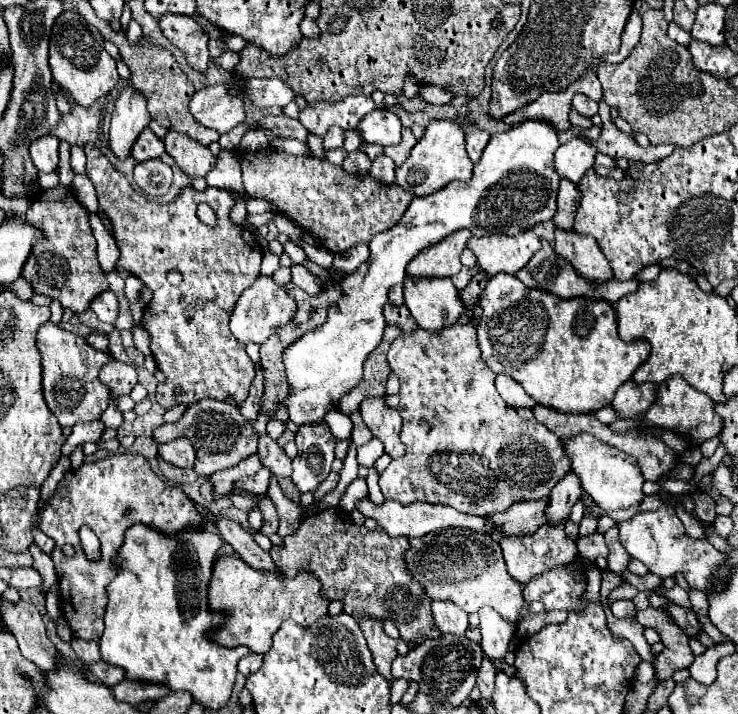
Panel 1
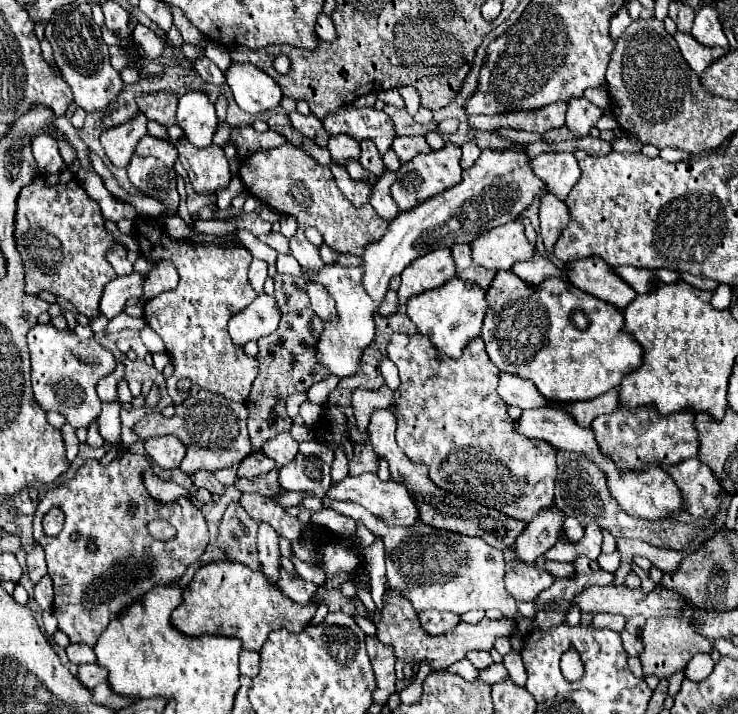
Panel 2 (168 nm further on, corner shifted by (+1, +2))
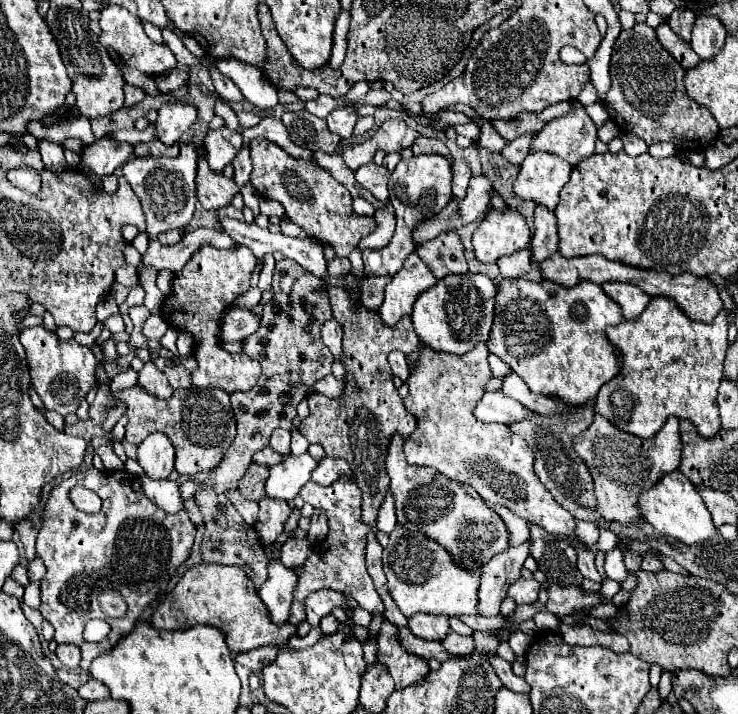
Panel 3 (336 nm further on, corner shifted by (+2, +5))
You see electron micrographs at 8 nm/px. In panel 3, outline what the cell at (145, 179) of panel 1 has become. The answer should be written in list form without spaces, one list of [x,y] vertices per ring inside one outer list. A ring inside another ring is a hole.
[[[181,145],[181,153],[175,159],[165,157],[135,157],[123,165],[123,177],[133,187],[135,195],[141,199],[143,213],[147,217],[147,237],[155,239],[159,233],[171,229],[185,229],[195,211],[195,171],[197,171],[197,151],[193,145]]]

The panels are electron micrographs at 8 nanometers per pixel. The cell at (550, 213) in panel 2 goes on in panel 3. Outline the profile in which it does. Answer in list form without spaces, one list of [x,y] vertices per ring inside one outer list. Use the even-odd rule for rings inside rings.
[[[545,205],[535,207],[535,235],[531,241],[533,259],[545,261],[557,251],[557,219]]]

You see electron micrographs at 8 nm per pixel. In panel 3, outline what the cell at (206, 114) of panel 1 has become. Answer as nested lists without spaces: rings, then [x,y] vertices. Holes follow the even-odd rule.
[[[173,101],[161,105],[157,119],[159,141],[167,145],[177,143],[183,133],[187,133],[193,125],[197,125],[197,121],[199,121],[199,109],[193,103]]]

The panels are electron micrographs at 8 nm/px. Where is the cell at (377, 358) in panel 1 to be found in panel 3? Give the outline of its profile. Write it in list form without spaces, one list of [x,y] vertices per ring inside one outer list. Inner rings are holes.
[[[329,287],[329,303],[333,309],[333,317],[343,325],[343,357],[339,359],[347,371],[343,393],[335,399],[311,393],[307,397],[311,407],[311,417],[301,421],[299,433],[309,439],[309,443],[319,443],[329,457],[349,461],[355,483],[363,491],[363,521],[373,527],[373,533],[367,537],[367,571],[375,583],[377,593],[385,603],[385,619],[397,627],[407,627],[407,617],[397,609],[395,601],[389,597],[387,581],[381,565],[381,547],[375,541],[375,519],[377,509],[385,497],[389,477],[385,471],[385,453],[389,445],[389,437],[393,433],[401,433],[407,439],[413,431],[413,419],[403,407],[403,399],[397,395],[397,388],[393,385],[393,373],[387,363],[387,355],[391,351],[409,351],[413,353],[419,347],[419,337],[411,325],[411,317],[401,317],[397,325],[389,327],[377,315],[363,305],[355,305],[349,291],[341,287]],[[355,387],[361,387],[357,391]]]

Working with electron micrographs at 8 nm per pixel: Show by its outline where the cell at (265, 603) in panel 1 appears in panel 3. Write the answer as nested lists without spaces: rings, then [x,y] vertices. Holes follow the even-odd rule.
[[[199,563],[191,567],[175,585],[175,589],[161,601],[151,617],[151,623],[157,629],[165,631],[181,631],[195,625],[217,627],[227,635],[227,645],[233,655],[263,645],[285,645],[289,637],[297,635],[297,625],[277,625],[271,621],[265,603],[261,601],[253,581],[247,577],[245,571],[215,563]]]

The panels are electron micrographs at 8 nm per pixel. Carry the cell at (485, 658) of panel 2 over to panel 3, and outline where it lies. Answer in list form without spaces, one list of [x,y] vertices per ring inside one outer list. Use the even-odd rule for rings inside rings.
[[[451,631],[451,633],[447,633],[443,647],[455,655],[471,655],[475,651],[475,641],[473,641],[473,637],[463,637],[463,635]]]

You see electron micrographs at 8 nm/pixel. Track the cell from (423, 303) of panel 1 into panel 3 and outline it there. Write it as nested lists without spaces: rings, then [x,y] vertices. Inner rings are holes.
[[[449,275],[439,279],[431,289],[423,291],[413,305],[413,327],[421,343],[439,353],[465,355],[475,343],[487,341],[493,323],[495,283],[487,275]]]

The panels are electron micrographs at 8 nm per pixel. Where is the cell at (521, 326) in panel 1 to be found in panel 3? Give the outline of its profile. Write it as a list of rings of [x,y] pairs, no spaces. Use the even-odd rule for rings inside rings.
[[[503,279],[497,285],[495,295],[495,319],[489,333],[489,353],[505,361],[537,395],[559,397],[569,405],[581,405],[597,397],[599,389],[621,371],[621,353],[607,339],[605,327],[619,325],[623,321],[621,307],[605,297],[599,285],[589,281],[577,283],[573,289],[565,289],[553,281],[525,281],[525,279]]]

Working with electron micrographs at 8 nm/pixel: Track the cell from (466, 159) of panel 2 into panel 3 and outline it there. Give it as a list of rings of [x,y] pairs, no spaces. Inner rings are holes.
[[[455,159],[453,161],[453,195],[463,197],[467,191],[471,179],[471,169],[465,159]]]

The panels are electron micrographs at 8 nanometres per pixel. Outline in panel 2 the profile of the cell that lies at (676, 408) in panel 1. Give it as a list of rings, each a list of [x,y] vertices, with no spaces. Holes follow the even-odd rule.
[[[638,408],[634,412],[610,412],[602,414],[592,422],[594,438],[606,456],[618,460],[622,470],[642,470],[646,464],[652,466],[676,466],[686,458],[694,458],[698,452],[698,432],[694,430],[694,414],[684,410],[668,416],[660,416],[656,408]]]

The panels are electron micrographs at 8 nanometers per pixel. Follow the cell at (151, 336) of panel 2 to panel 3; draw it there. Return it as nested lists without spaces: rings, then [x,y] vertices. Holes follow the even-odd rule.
[[[151,315],[143,325],[143,335],[147,339],[161,339],[167,333],[169,325],[161,315]]]

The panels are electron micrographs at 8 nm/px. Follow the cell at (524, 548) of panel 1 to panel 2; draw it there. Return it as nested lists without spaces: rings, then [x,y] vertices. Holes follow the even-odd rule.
[[[510,550],[504,552],[506,556],[506,590],[516,598],[524,602],[534,602],[538,594],[554,584],[554,576],[546,570],[540,570],[536,566],[518,564],[514,562],[514,554]]]

